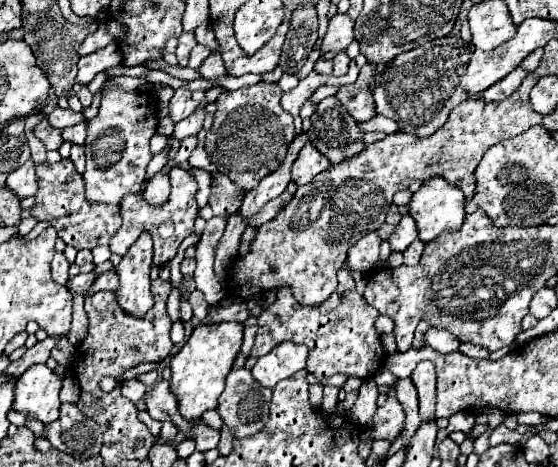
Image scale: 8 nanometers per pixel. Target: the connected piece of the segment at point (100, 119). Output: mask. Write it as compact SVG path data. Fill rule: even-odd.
M102 86L100 112L86 122L86 198L90 202L120 204L128 192L140 192L146 180L146 166L152 160L150 138L156 134L158 120L156 104L152 96L140 96L140 92L126 92L120 86Z

